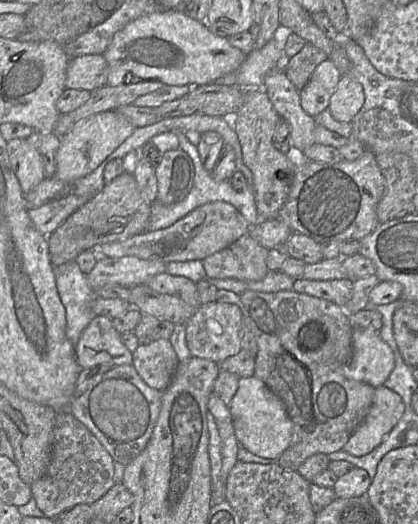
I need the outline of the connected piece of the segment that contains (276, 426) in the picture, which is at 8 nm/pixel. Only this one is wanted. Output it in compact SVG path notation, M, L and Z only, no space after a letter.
M255 375L239 379L229 411L239 445L257 456L277 460L291 442L292 422L278 397Z

